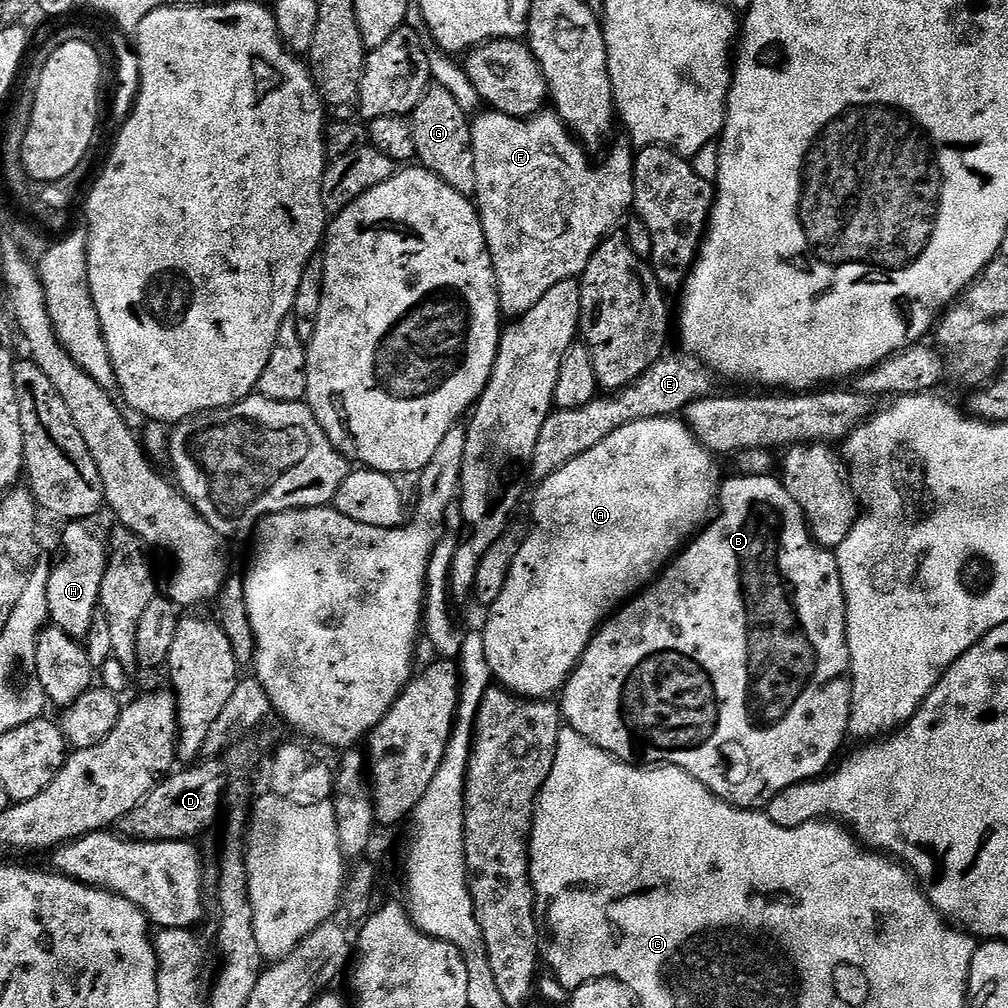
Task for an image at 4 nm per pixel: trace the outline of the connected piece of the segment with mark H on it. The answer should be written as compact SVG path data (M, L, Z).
M68 522L64 528L64 557L55 561L48 579L48 619L55 627L75 638L87 637L94 614L100 606L102 578L108 565L109 549L84 522Z

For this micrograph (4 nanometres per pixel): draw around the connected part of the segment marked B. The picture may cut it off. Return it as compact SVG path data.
M734 476L730 480L725 479L721 483L718 497L718 515L669 563L661 575L657 576L635 599L625 603L619 611L609 616L600 625L599 632L593 636L590 646L580 659L580 663L576 665L576 669L572 672L571 678L564 685L558 703L567 727L574 729L578 734L582 734L582 738L586 738L591 744L602 749L602 751L609 752L617 760L622 760L625 764L635 764L637 766L680 768L686 774L694 777L698 782L702 782L702 786L706 786L715 796L720 797L721 800L727 800L729 804L745 810L767 809L770 801L778 794L782 794L782 790L786 790L795 784L802 784L809 780L823 777L833 767L834 761L837 759L836 751L843 746L844 736L846 740L846 737L849 735L848 719L852 713L852 655L848 649L848 635L846 634L844 587L842 586L842 578L840 577L835 555L829 549L821 548L812 539L808 522L804 518L804 511L800 509L798 502L794 498L790 498L790 494L784 489L783 483L777 477L775 480L772 476Z

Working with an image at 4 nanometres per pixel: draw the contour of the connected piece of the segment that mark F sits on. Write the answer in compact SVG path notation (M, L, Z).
M484 110L480 117L472 120L476 175L474 203L480 214L492 269L496 272L500 310L505 317L525 316L542 302L550 286L579 278L594 250L617 231L616 223L629 215L627 212L633 207L634 198L634 152L627 143L624 144L618 145L605 158L601 168L595 168L588 161L589 153L577 143L555 111L541 110L535 116L521 118Z

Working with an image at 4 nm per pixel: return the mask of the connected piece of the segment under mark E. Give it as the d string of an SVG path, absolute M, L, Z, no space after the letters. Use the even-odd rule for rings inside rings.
M679 355L661 356L654 362L654 366L650 366L650 370L646 370L646 374L639 376L634 384L621 389L615 395L601 395L578 410L553 410L546 422L542 422L542 434L534 446L530 465L533 481L539 482L550 478L550 474L558 474L562 466L574 462L574 458L586 454L586 450L594 450L594 446L610 438L610 434L614 434L614 430L622 426L630 426L634 422L650 418L675 417L683 413L694 401L705 400L713 395L712 369L707 364L700 363L694 356Z

